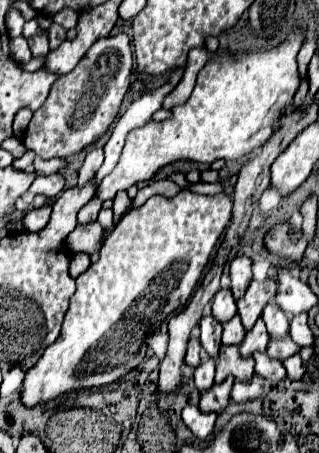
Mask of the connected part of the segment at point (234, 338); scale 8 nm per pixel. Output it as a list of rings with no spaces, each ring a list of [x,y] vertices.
[[[235,316],[233,320],[229,320],[227,324],[223,324],[223,344],[233,344],[239,346],[241,340],[245,338],[245,328],[241,324],[241,318]]]

